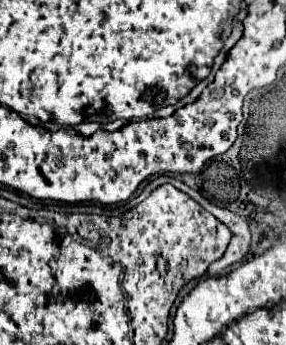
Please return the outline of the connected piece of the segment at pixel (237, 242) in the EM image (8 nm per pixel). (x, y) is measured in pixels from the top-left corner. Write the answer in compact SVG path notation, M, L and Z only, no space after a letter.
M191 187L181 189L181 191L185 191L191 199L195 199L203 209L207 209L209 213L213 213L213 215L215 215L223 225L227 225L229 231L231 231L231 243L229 243L225 255L221 257L221 261L215 261L215 263L209 265L207 275L209 275L209 277L215 277L215 275L219 275L223 269L227 269L229 265L233 265L233 263L237 263L237 261L243 261L243 259L247 257L247 253L249 253L249 243L251 243L251 229L249 229L247 219L231 213L231 211L225 209L225 207L213 205L209 199L205 199L199 191L195 191L195 189L191 189Z

